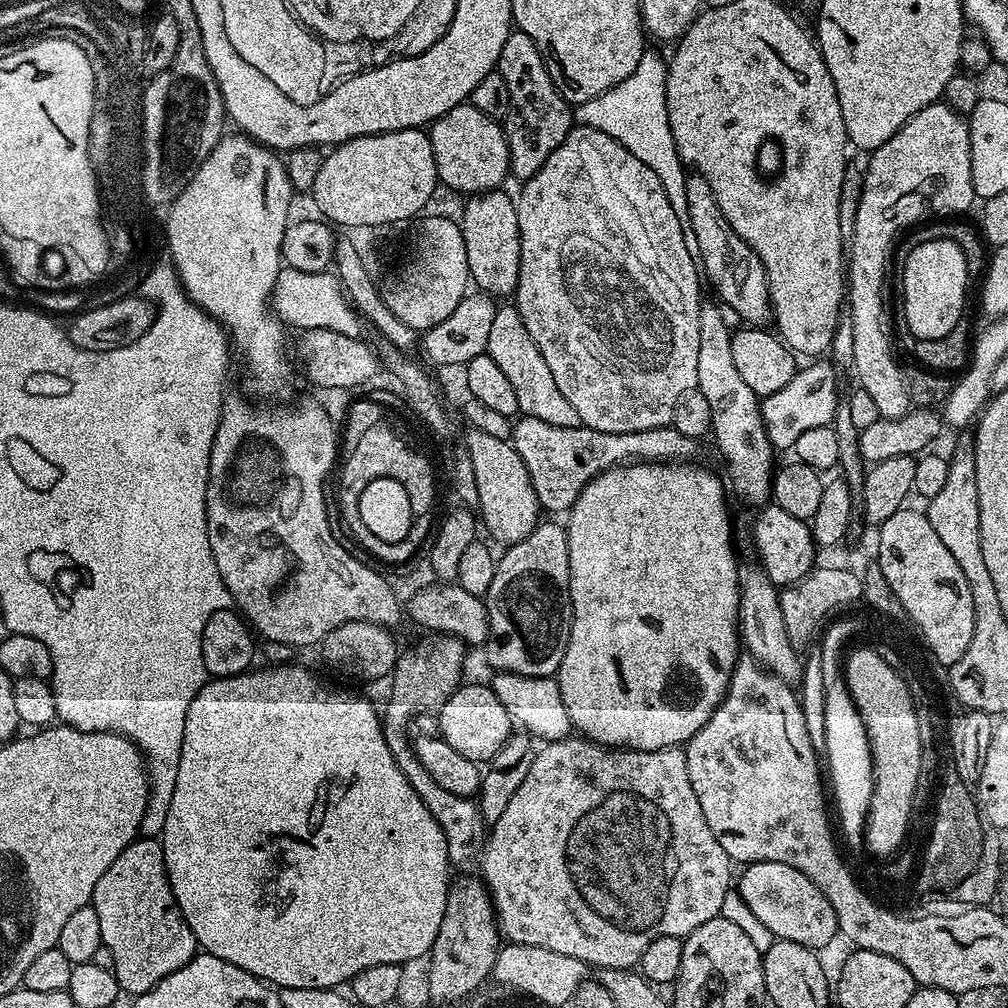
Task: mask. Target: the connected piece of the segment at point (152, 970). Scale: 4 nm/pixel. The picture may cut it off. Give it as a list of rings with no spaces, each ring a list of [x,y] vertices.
[[[137,838],[132,841],[114,862],[110,862],[110,870],[98,878],[98,886],[94,886],[94,894],[90,907],[98,914],[98,922],[102,926],[102,944],[110,948],[113,954],[112,971],[121,989],[131,992],[134,997],[149,992],[154,985],[162,982],[174,970],[186,966],[197,955],[198,945],[186,918],[180,912],[178,902],[172,893],[168,881],[168,871],[164,865],[164,845],[156,838]]]

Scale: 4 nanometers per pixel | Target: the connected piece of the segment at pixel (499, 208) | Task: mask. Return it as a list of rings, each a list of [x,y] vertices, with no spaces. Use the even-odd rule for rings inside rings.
[[[493,190],[473,195],[469,200],[472,201],[458,216],[458,223],[466,246],[471,283],[493,298],[511,297],[520,273],[520,231],[515,199],[511,195],[508,197],[504,190]]]

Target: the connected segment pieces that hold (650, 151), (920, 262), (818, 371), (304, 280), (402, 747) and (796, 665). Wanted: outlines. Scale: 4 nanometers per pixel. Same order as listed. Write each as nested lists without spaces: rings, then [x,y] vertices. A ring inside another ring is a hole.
[[[646,54],[638,62],[634,74],[618,86],[610,86],[602,94],[590,98],[590,102],[575,105],[574,120],[577,125],[593,128],[610,138],[617,140],[638,162],[650,166],[654,174],[658,174],[658,182],[666,190],[666,198],[670,198],[670,206],[674,206],[674,214],[678,214],[678,222],[683,226],[682,238],[686,238],[686,250],[690,250],[690,258],[699,261],[698,238],[694,238],[694,230],[690,230],[690,210],[686,206],[686,165],[681,160],[674,134],[670,130],[670,118],[666,106],[666,60],[665,57]]]
[[[952,239],[922,240],[909,249],[904,260],[904,320],[916,340],[942,338],[963,317],[970,283],[965,249]]]
[[[831,363],[812,364],[809,368],[801,367],[790,382],[782,386],[782,390],[772,396],[763,397],[760,412],[764,416],[765,426],[768,427],[768,437],[773,449],[795,449],[798,438],[806,434],[806,430],[833,423],[838,403],[836,378],[838,372]]]
[[[287,266],[281,267],[276,276],[275,286],[272,287],[270,307],[278,320],[287,327],[294,326],[302,332],[322,328],[357,339],[362,334],[360,333],[361,321],[351,308],[337,275],[328,270],[308,272],[294,270]]]
[[[443,637],[429,652],[412,650],[397,657],[397,662],[392,671],[394,684],[392,694],[385,702],[382,710],[382,724],[387,744],[390,746],[394,760],[402,774],[406,774],[406,782],[414,786],[414,790],[422,798],[422,802],[430,810],[430,814],[438,822],[440,829],[444,831],[444,837],[448,844],[473,844],[479,849],[482,844],[481,820],[472,820],[472,811],[468,808],[468,800],[460,804],[460,796],[450,794],[446,790],[433,786],[432,777],[425,773],[422,762],[417,758],[415,749],[412,749],[410,740],[400,732],[416,718],[419,713],[433,713],[448,701],[459,687],[462,664],[464,662],[463,641],[455,637]]]
[[[762,570],[744,572],[740,586],[740,615],[738,628],[742,633],[742,642],[748,646],[747,651],[755,656],[759,663],[778,678],[796,682],[802,676],[802,656],[786,638],[786,622],[782,622],[780,605],[781,589],[772,583]]]

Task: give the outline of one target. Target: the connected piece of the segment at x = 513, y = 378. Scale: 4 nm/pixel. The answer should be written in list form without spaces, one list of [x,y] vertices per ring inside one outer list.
[[[497,307],[494,322],[491,323],[486,355],[498,362],[500,369],[506,373],[506,378],[513,384],[520,412],[525,417],[533,416],[550,426],[581,427],[578,410],[574,410],[574,406],[566,402],[562,390],[558,390],[554,374],[550,374],[550,366],[546,366],[546,358],[542,358],[542,350],[534,346],[534,338],[530,338],[530,330],[526,330],[526,326],[520,321],[520,311],[516,307]]]

